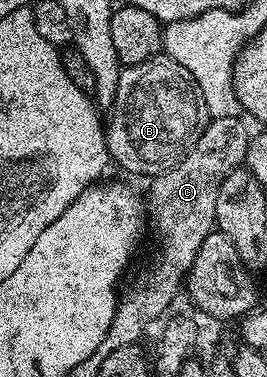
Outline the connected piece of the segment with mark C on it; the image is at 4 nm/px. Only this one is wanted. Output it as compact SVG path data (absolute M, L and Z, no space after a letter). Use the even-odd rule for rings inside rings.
M221 117L208 120L198 139L192 145L192 150L183 157L181 163L169 171L161 173L150 180L149 195L147 194L147 213L153 219L156 233L163 237L161 261L152 263L149 269L149 287L145 293L139 293L139 301L163 301L168 309L175 304L179 293L181 295L189 267L196 259L197 250L216 228L217 198L221 184L233 170L240 168L245 162L251 131L248 131L244 118Z

